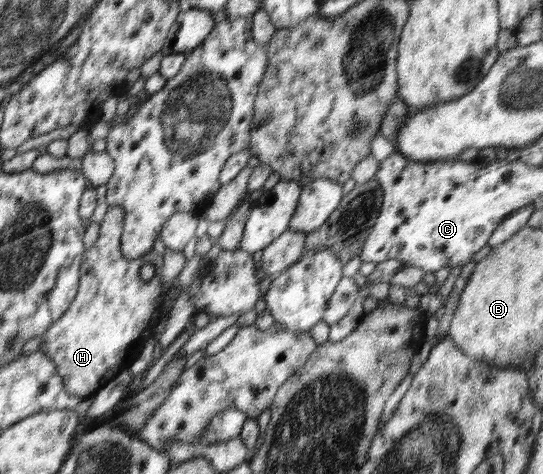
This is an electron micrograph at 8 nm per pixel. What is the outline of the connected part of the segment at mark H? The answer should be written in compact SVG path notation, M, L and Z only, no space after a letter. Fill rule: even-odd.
M110 206L106 211L104 220L100 223L100 234L92 248L84 250L79 271L79 290L76 298L66 312L50 325L49 330L40 338L40 352L44 352L57 366L57 373L62 377L66 392L73 397L88 397L94 395L102 386L106 385L120 372L128 369L137 354L139 348L155 334L155 328L162 317L163 300L166 287L160 279L160 273L164 267L163 256L154 250L145 253L134 260L126 259L121 252L121 236L124 226L125 212L123 206ZM152 263L155 274L151 280L140 279L142 265Z

